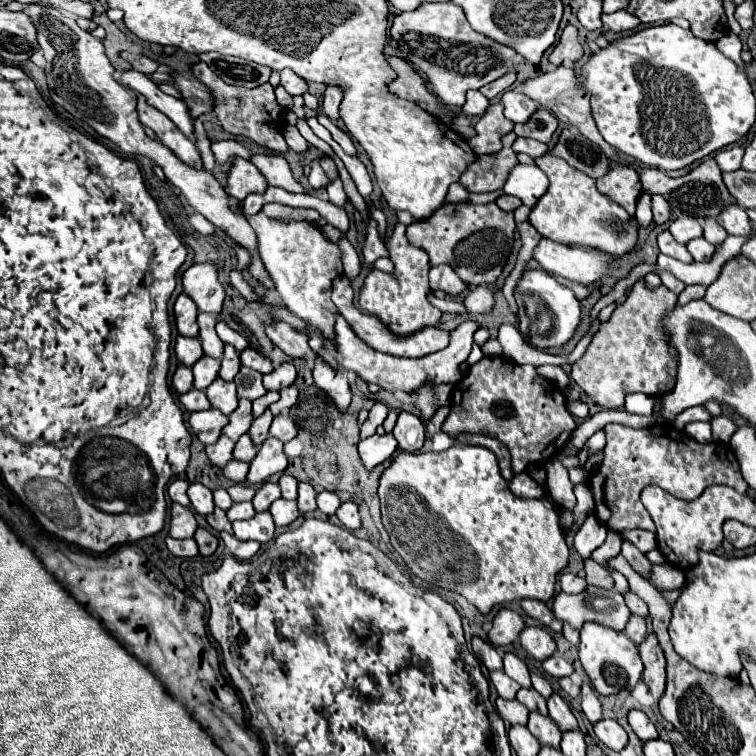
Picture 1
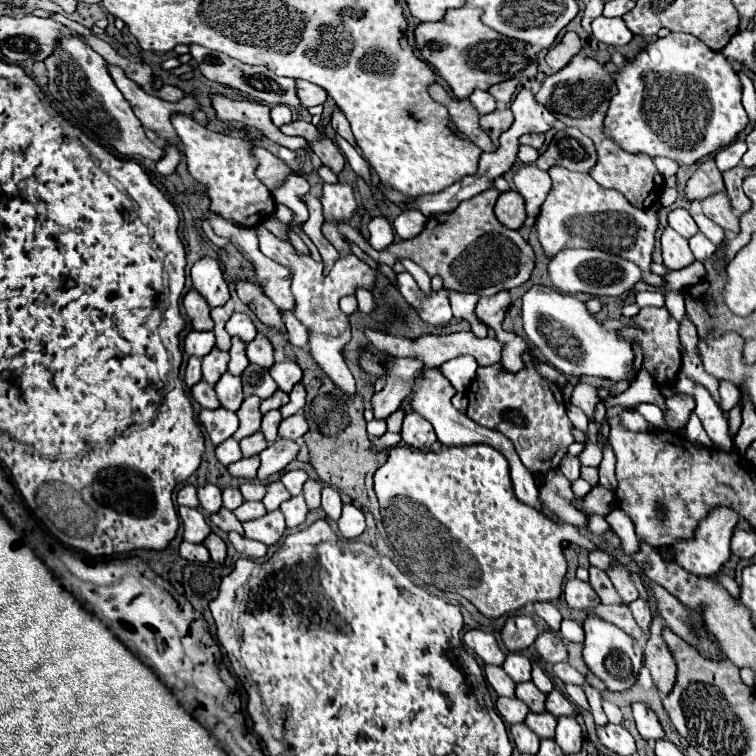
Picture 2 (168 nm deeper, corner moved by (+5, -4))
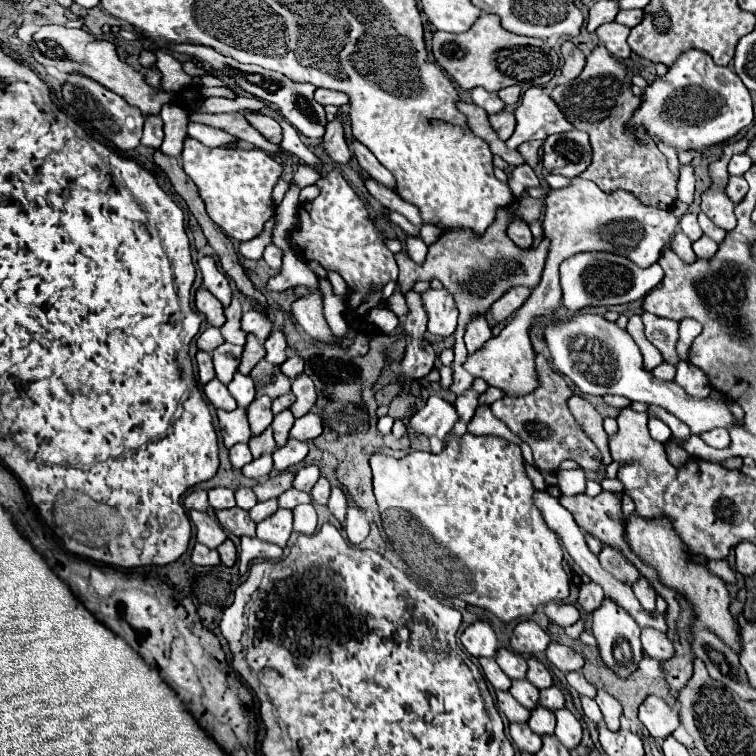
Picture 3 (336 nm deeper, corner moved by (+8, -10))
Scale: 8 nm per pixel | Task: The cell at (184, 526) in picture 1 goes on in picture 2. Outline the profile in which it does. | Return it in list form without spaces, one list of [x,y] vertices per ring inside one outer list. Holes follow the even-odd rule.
[[[179,506],[179,516],[181,516],[181,522],[185,526],[183,540],[193,542],[193,544],[201,544],[211,534],[211,526],[199,508]]]

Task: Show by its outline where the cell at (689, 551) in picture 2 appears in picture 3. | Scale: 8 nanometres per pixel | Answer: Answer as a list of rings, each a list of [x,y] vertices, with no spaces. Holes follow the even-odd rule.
[[[724,558],[724,560],[710,560],[710,562],[706,562],[706,568],[708,568],[712,574],[716,574],[718,578],[722,578],[726,584],[734,584],[734,582],[736,582],[736,574],[734,574],[734,570],[730,568],[730,564],[728,564],[726,558]]]

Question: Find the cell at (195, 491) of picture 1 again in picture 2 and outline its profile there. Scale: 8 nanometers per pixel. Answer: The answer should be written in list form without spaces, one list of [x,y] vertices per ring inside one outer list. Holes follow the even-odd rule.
[[[207,484],[203,488],[197,490],[199,492],[199,502],[201,502],[201,508],[209,514],[217,512],[221,506],[223,506],[223,498],[221,498],[221,488],[219,486],[213,486],[213,484]]]

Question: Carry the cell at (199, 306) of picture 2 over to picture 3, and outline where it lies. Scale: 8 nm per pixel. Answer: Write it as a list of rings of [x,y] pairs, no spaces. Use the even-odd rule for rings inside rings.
[[[198,288],[194,294],[194,304],[196,304],[196,310],[206,318],[206,322],[210,326],[220,328],[224,324],[224,314],[222,314],[224,308],[208,290]]]

